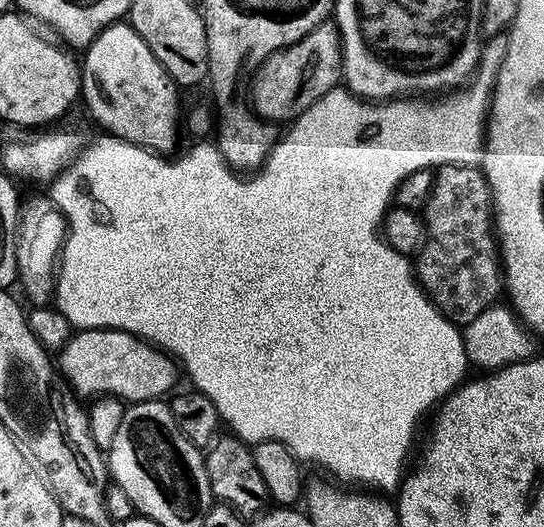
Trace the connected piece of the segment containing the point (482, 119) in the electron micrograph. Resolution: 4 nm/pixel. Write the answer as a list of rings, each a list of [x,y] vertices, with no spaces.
[[[501,35],[486,40],[481,51],[481,64],[471,84],[442,96],[445,97],[442,101],[433,101],[430,105],[424,105],[421,99],[374,103],[353,96],[344,87],[327,91],[323,99],[307,107],[307,111],[303,111],[303,115],[286,128],[289,129],[286,133],[284,130],[276,147],[269,152],[269,158],[252,175],[242,175],[230,169],[213,143],[197,143],[190,153],[170,159],[112,135],[103,135],[98,142],[93,141],[90,145],[88,142],[64,172],[51,182],[51,200],[68,222],[68,233],[60,252],[59,272],[55,277],[56,309],[66,317],[70,326],[78,330],[122,329],[170,355],[182,353],[185,358],[180,358],[179,365],[184,376],[185,373],[189,376],[193,384],[190,386],[205,392],[207,399],[215,403],[222,422],[228,428],[230,425],[234,429],[230,430],[240,440],[246,443],[283,443],[297,454],[298,461],[306,466],[318,465],[326,469],[334,482],[345,487],[364,487],[369,491],[396,490],[407,472],[405,460],[413,449],[417,424],[425,416],[428,418],[431,410],[466,380],[465,372],[470,372],[471,366],[462,330],[451,324],[429,302],[416,279],[410,258],[386,243],[381,228],[385,214],[394,204],[397,189],[415,171],[432,170],[443,165],[477,167],[482,164],[489,102],[505,58],[506,44],[506,38]]]

